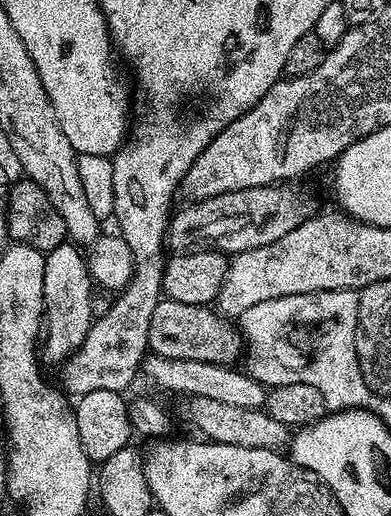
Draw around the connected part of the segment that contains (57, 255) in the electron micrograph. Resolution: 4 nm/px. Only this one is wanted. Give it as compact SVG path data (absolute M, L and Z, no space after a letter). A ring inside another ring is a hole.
M65 241L53 251L47 252L44 256L44 264L46 265L46 273L42 280L42 293L44 294L44 327L46 330L42 335L42 359L45 364L57 363L60 365L79 350L82 343L86 341L87 334L90 333L94 320L90 309L94 284L92 275L88 272L85 252L71 241Z

